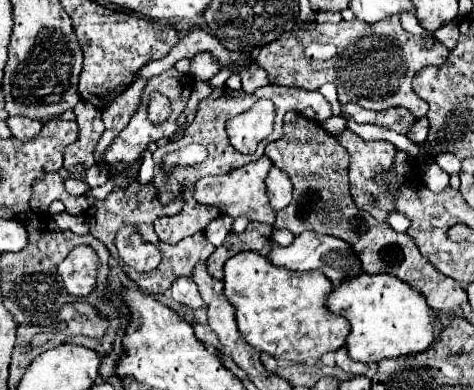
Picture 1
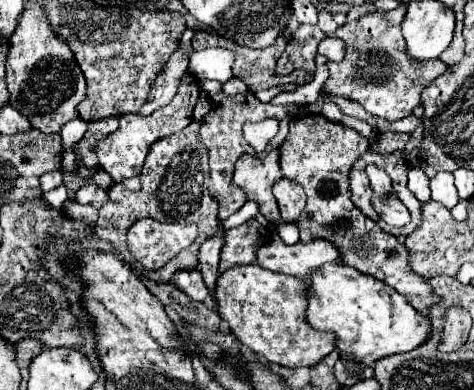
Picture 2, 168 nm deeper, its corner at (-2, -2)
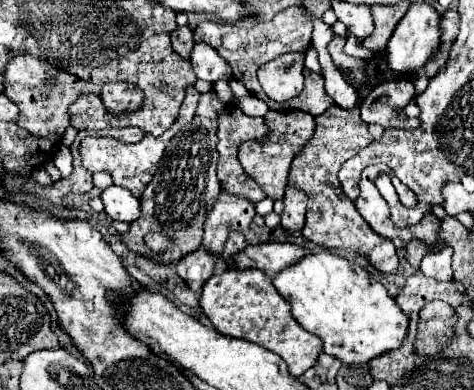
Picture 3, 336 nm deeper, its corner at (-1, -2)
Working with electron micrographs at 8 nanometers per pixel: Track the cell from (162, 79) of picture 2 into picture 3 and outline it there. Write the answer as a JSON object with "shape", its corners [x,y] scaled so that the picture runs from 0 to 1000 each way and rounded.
{"shape":[[[376,67],[367,77],[367,92],[363,92],[363,118],[367,128],[384,144],[384,149],[397,149],[405,118],[409,118],[409,97],[405,97],[405,72],[401,67]]]}

